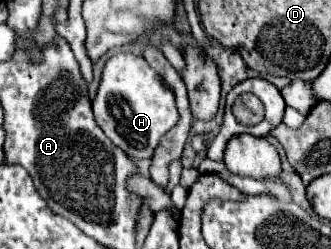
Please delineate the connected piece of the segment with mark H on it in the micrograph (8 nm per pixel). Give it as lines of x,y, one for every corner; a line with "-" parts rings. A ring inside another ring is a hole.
118,53
106,61
92,107
100,129
114,145
134,159
152,159
160,137
178,121
172,91
162,83
160,75
144,57
136,57
132,53

